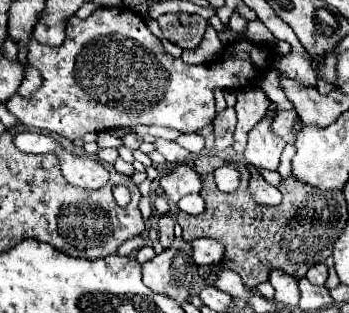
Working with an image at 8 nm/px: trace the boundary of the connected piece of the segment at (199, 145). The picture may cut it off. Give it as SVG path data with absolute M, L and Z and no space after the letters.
M183 133L183 135L177 137L177 143L179 143L183 149L187 149L187 151L191 151L191 153L195 153L195 155L205 149L205 139L203 139L203 135L199 135L199 133Z

